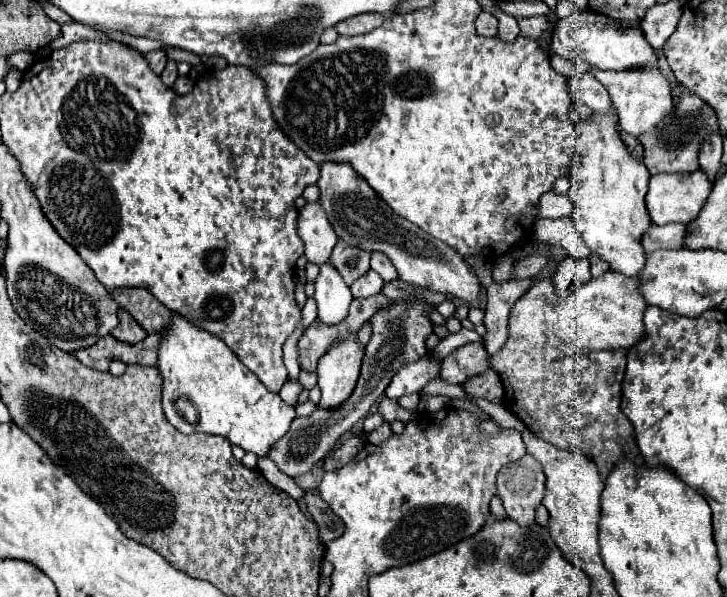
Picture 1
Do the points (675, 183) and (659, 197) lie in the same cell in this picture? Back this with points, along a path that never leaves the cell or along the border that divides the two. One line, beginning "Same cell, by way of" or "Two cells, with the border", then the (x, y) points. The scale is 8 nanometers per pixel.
Same cell, by way of (673, 196)

